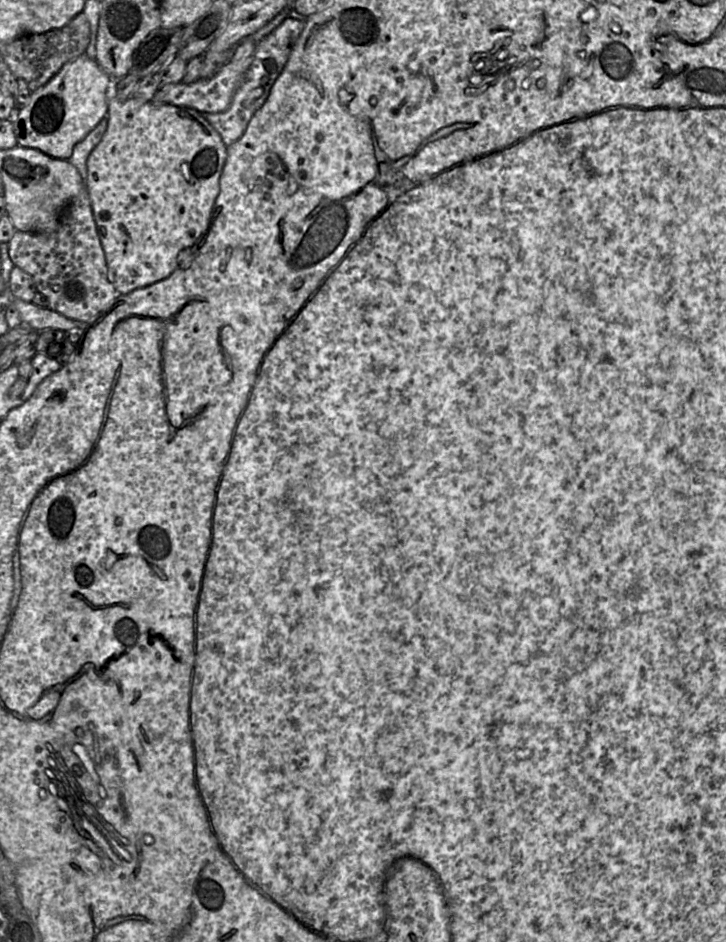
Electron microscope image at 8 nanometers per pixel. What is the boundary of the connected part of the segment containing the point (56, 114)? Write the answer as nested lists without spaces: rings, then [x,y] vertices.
[[[86,54],[63,65],[45,85],[31,92],[29,103],[20,109],[17,119],[13,122],[17,146],[37,149],[55,159],[68,160],[74,146],[106,118],[112,81],[97,61],[90,59]]]

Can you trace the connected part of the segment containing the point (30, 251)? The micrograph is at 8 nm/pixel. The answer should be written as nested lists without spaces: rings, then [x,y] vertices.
[[[86,187],[63,211],[55,232],[43,234],[16,230],[8,246],[11,261],[31,275],[37,291],[47,298],[50,310],[91,324],[115,303],[117,291],[110,279]]]

